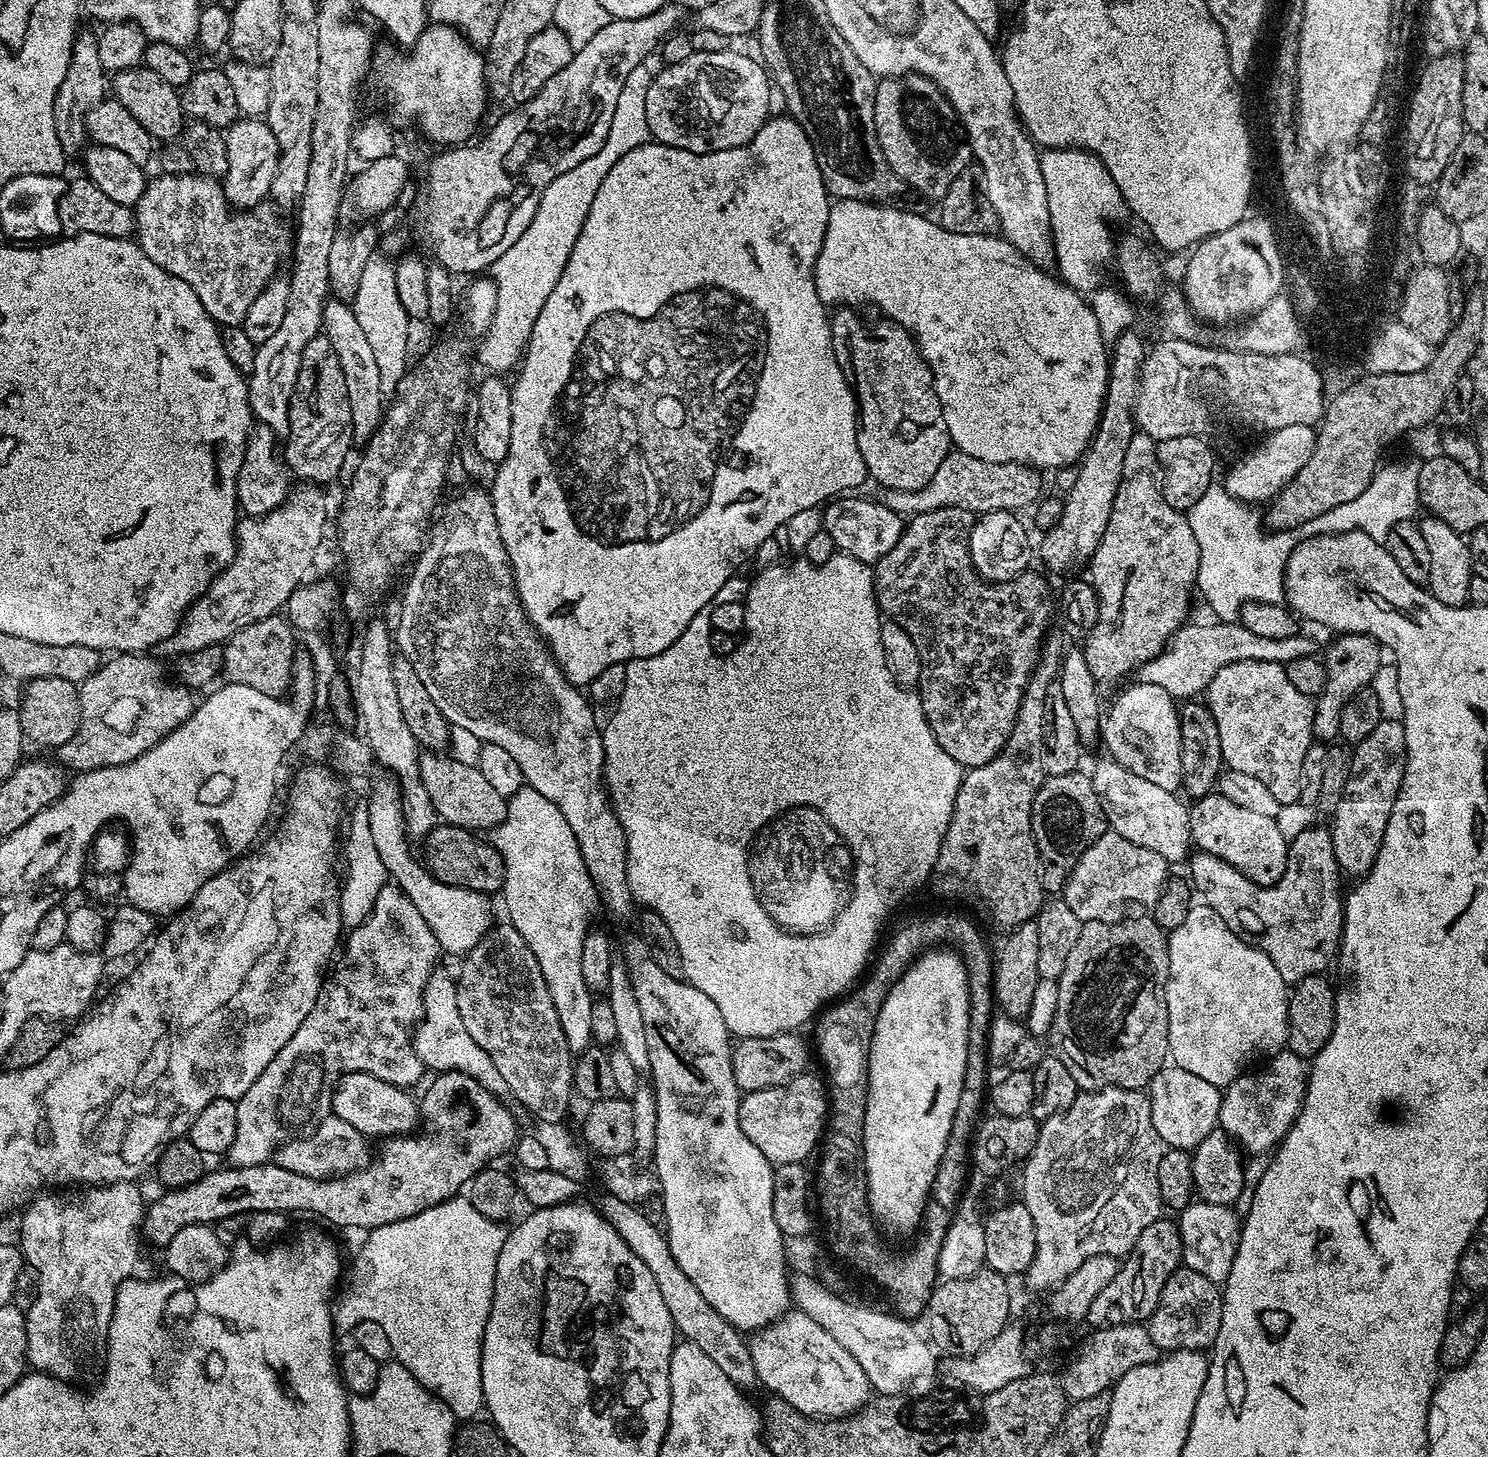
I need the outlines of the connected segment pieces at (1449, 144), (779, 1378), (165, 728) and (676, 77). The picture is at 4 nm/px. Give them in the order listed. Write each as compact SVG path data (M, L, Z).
M1456 54L1431 57L1423 68L1407 103L1410 114L1410 154L1407 175L1424 186L1435 185L1465 134L1462 114L1462 74L1464 61Z
M785 1312L776 1323L751 1337L750 1349L759 1383L803 1416L837 1421L869 1403L870 1387L861 1366L805 1313Z
M122 652L105 659L96 673L79 685L82 723L70 742L55 749L55 763L69 773L79 774L129 764L146 754L166 734L182 726L194 710L193 693L169 680L152 654Z
M736 50L720 53L693 51L686 62L661 67L653 75L652 85L646 94L646 120L650 122L651 139L687 152L717 152L750 143L754 134L758 134L760 127L770 119L774 91L765 65L756 60Z

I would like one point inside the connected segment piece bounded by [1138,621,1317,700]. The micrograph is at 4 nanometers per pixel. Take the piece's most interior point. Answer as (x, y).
(1196, 652)

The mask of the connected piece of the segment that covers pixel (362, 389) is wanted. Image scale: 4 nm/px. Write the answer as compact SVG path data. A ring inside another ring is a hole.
M330 298L324 303L322 330L330 338L331 346L338 355L342 374L346 378L346 398L350 398L350 418L352 419L352 438L357 445L367 445L376 431L381 431L386 411L386 393L378 378L378 362L374 350L358 323L355 309L341 300Z

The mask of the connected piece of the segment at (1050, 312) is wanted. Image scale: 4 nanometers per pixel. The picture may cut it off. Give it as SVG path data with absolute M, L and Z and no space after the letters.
M836 200L829 207L826 234L822 250L816 259L818 298L825 306L873 304L874 307L881 308L884 311L881 313L893 324L901 324L915 338L920 353L924 355L924 361L932 367L932 376L936 379L936 393L946 414L948 438L955 451L970 454L982 462L1018 463L1031 465L1037 470L1064 468L1072 463L1075 465L1085 455L1088 445L1092 442L1108 382L1110 348L1098 330L1098 318L1094 318L1091 303L1067 284L1055 279L1052 281L1045 269L1028 260L1000 234L983 236L979 231L974 234L954 234L943 228L935 219L927 220L916 212L903 212L900 208L892 207L896 206L867 200Z

